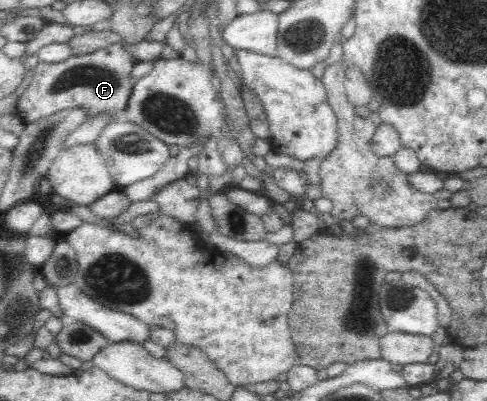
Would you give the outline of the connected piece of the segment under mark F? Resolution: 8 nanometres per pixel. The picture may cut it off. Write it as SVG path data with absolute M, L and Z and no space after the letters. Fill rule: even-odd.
M121 42L112 43L87 55L72 55L59 63L40 61L35 67L31 84L16 105L16 113L27 124L71 107L82 107L91 116L107 111L112 113L113 119L119 118L137 81L131 79L130 75L138 61L121 46Z

